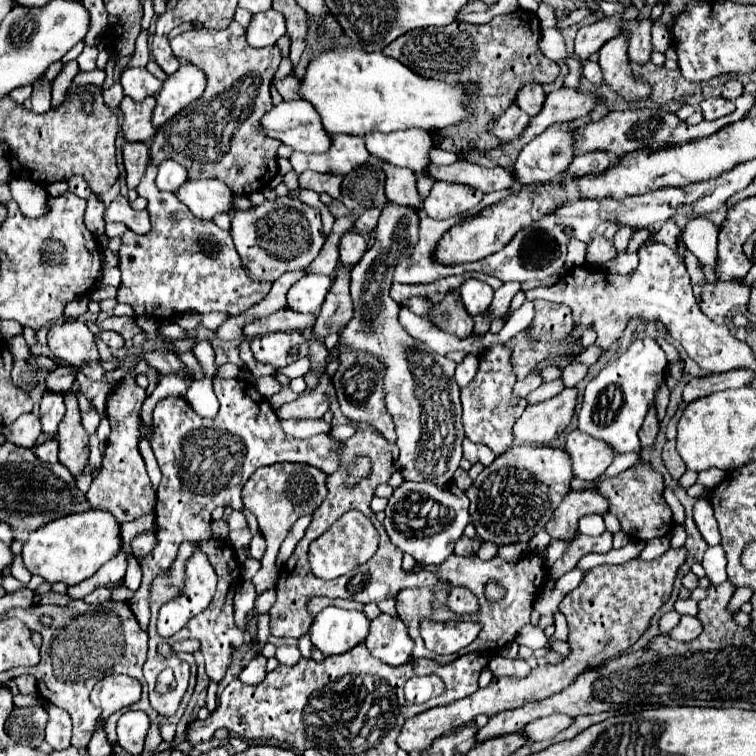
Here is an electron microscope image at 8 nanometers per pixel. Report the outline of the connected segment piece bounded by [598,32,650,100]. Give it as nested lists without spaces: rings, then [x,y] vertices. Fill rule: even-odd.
[[[622,32],[608,40],[600,50],[600,68],[604,74],[604,80],[620,94],[624,100],[638,100],[650,96],[650,86],[638,82],[632,76],[632,68],[628,62],[628,32]]]

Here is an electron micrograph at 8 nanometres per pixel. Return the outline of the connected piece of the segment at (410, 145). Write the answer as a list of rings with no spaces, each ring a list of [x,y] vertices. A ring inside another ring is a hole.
[[[398,130],[388,134],[368,134],[366,148],[380,160],[410,168],[414,174],[424,174],[430,166],[430,150],[434,148],[434,142],[426,130]]]

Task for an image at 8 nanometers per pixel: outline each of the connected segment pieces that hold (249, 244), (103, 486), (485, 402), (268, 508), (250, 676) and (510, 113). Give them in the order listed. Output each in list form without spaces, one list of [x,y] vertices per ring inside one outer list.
[[[280,196],[274,202],[266,200],[246,212],[236,210],[230,232],[244,268],[256,282],[274,282],[284,272],[302,270],[316,258],[326,240],[320,212],[290,196]]]
[[[126,376],[122,382],[124,382],[122,388],[112,392],[106,400],[106,412],[112,426],[112,434],[106,444],[104,470],[86,492],[92,510],[110,510],[120,524],[136,520],[144,514],[152,514],[158,500],[156,490],[152,488],[150,476],[146,472],[146,464],[138,452],[138,440],[142,438],[138,426],[140,426],[140,406],[144,402],[144,388],[136,386],[132,376]]]
[[[504,344],[490,346],[482,358],[480,358],[480,368],[472,382],[460,390],[460,400],[462,400],[462,422],[464,422],[464,432],[466,438],[472,442],[486,444],[488,448],[494,450],[494,454],[502,454],[510,442],[512,442],[512,426],[516,418],[524,412],[528,402],[524,398],[514,398],[512,396],[512,386],[516,382],[516,376],[512,374],[510,366],[510,350]]]
[[[284,462],[284,464],[268,466],[268,470],[256,470],[252,474],[252,478],[248,478],[246,486],[242,488],[242,502],[246,508],[252,510],[252,514],[256,514],[260,532],[268,544],[266,554],[260,560],[262,568],[252,578],[254,586],[256,586],[256,594],[262,594],[276,586],[276,564],[274,562],[276,562],[278,548],[284,542],[284,538],[288,536],[294,522],[300,516],[312,514],[314,508],[318,508],[322,504],[322,500],[328,494],[326,478],[328,478],[326,472],[322,472],[314,466],[308,466],[308,464],[300,464],[300,462]]]
[[[258,654],[242,672],[240,672],[240,680],[244,682],[244,684],[256,684],[256,682],[260,682],[260,680],[264,680],[264,676],[266,676],[266,658],[262,656],[262,654]]]
[[[512,104],[512,106],[494,122],[492,134],[498,134],[498,138],[500,138],[502,142],[512,142],[512,140],[516,140],[516,138],[522,136],[522,132],[524,132],[524,128],[528,126],[528,122],[530,122],[530,116],[528,116],[524,110],[520,110],[518,104]]]

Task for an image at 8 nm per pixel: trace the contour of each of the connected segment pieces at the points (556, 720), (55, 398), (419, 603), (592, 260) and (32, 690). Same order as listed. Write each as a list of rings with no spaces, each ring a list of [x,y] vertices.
[[[552,714],[552,716],[546,716],[546,718],[538,718],[538,720],[528,722],[520,730],[520,734],[524,734],[526,738],[530,738],[532,742],[548,740],[548,738],[554,738],[564,728],[568,728],[570,722],[572,722],[572,718],[568,718],[564,714]]]
[[[44,394],[42,398],[42,406],[40,406],[40,422],[42,422],[42,432],[48,434],[56,434],[58,432],[58,424],[64,418],[64,402],[62,402],[62,394]]]
[[[438,582],[438,590],[432,598],[430,590],[418,588],[418,590],[400,590],[400,594],[396,594],[396,610],[398,616],[404,620],[404,624],[408,626],[410,634],[414,634],[414,654],[412,658],[428,658],[428,648],[424,646],[424,640],[420,636],[420,622],[422,618],[434,616],[436,610],[444,610],[446,608],[446,592]]]
[[[596,236],[590,244],[588,244],[588,252],[586,252],[586,262],[588,264],[596,264],[596,266],[604,266],[608,260],[616,258],[616,248],[610,240]]]
[[[22,674],[22,676],[16,676],[14,682],[18,684],[22,694],[36,694],[36,678],[32,678],[28,674]]]

